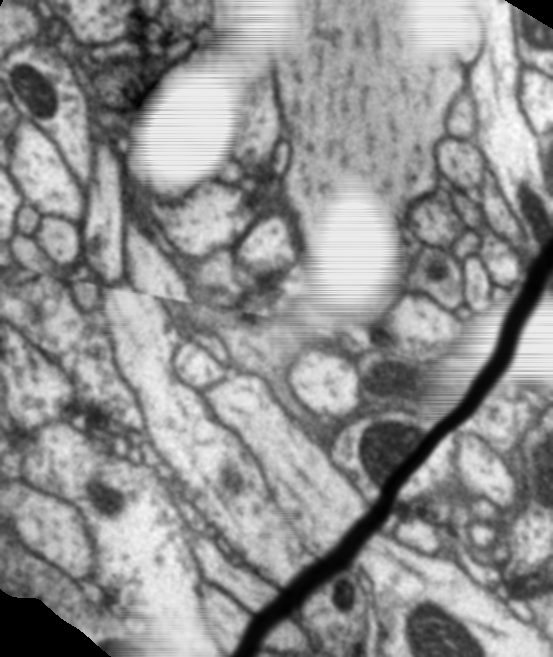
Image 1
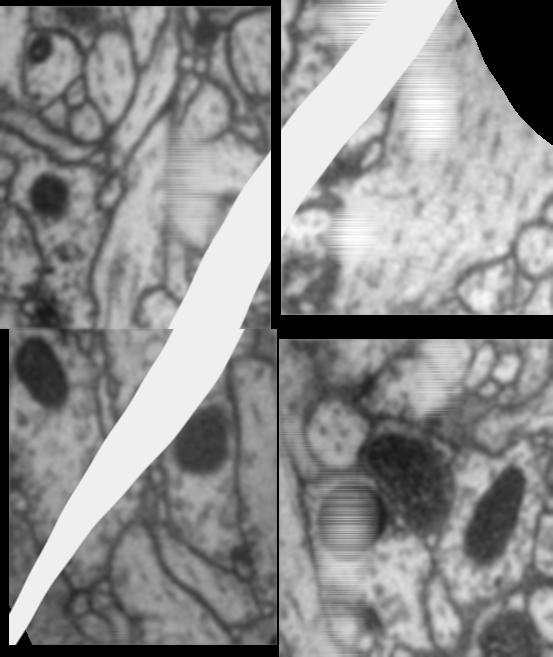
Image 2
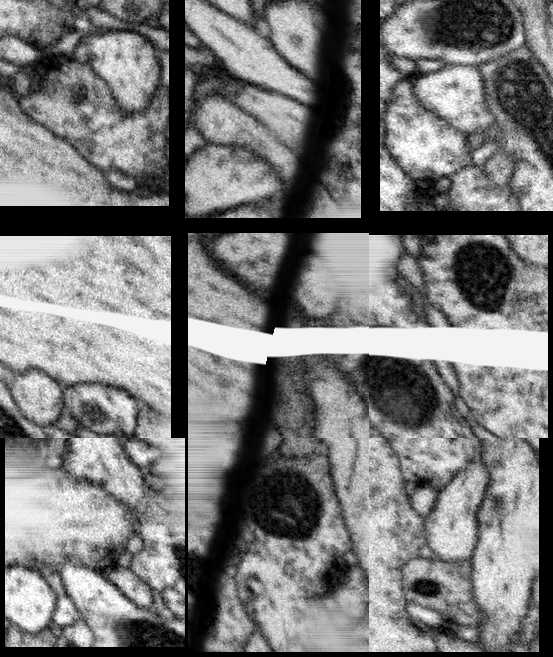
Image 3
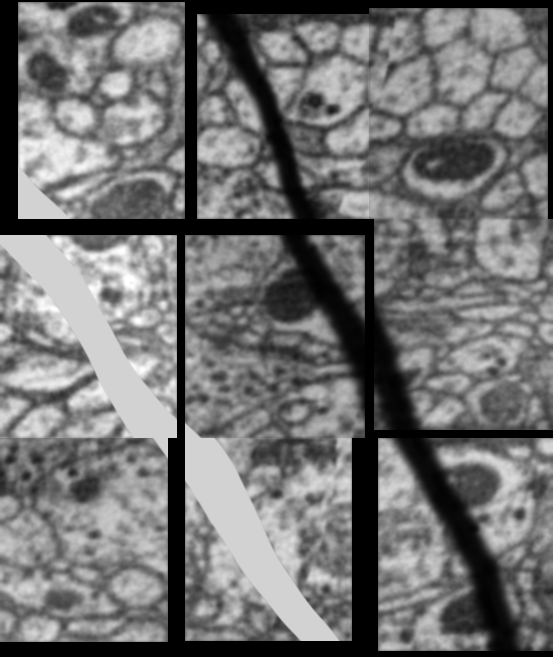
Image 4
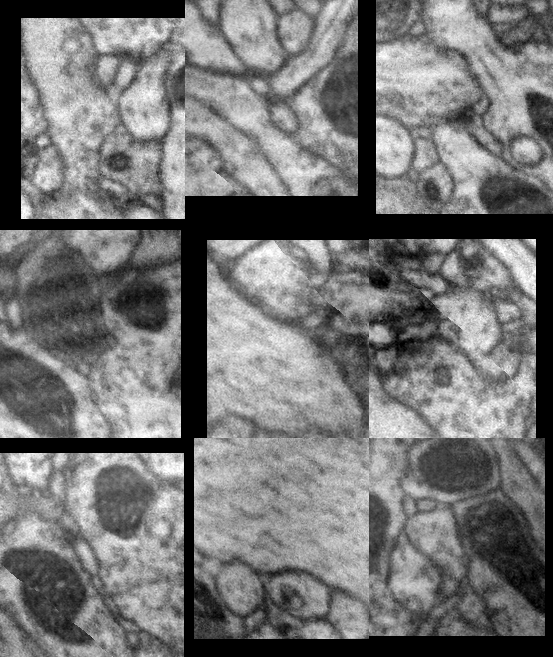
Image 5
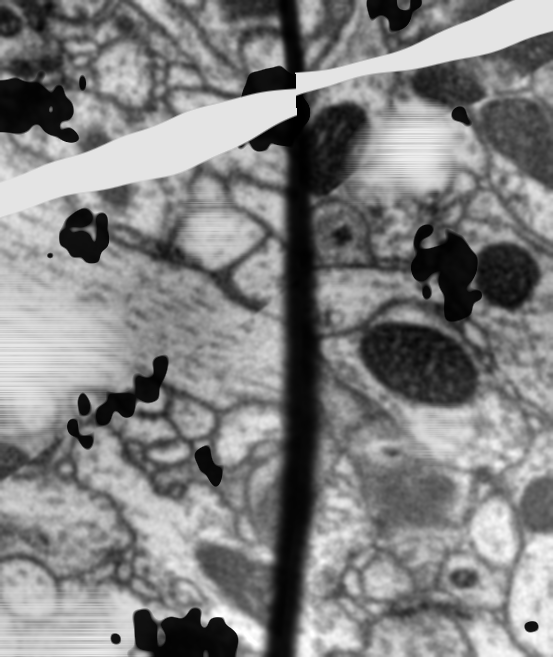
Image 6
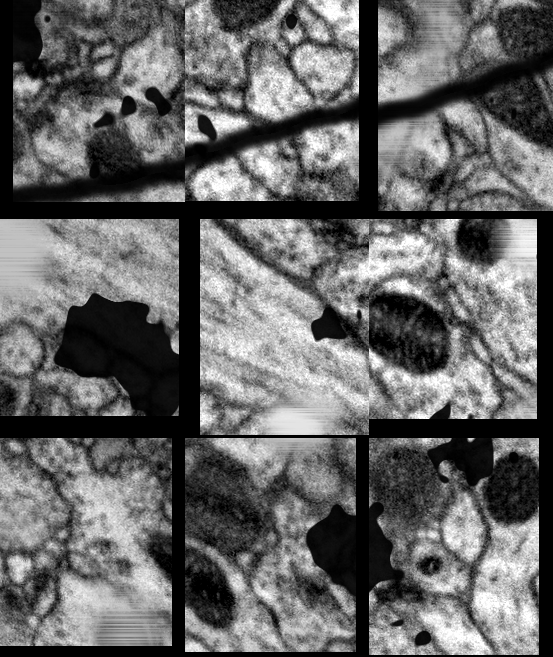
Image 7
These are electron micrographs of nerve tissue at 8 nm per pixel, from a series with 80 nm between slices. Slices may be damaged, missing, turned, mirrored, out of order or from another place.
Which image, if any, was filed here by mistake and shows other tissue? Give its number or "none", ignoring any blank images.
4

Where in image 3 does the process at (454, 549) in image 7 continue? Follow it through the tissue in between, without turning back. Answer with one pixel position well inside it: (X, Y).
(451, 532)

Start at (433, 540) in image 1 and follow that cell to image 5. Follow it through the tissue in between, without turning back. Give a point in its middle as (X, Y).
(50, 173)

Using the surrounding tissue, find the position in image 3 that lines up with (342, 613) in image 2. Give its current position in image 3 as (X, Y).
(346, 584)

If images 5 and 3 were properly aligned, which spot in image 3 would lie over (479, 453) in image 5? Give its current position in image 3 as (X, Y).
(500, 13)

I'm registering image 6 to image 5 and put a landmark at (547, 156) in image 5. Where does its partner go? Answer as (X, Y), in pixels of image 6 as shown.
(214, 597)

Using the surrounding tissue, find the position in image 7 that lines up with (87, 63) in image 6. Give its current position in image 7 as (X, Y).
(108, 68)

